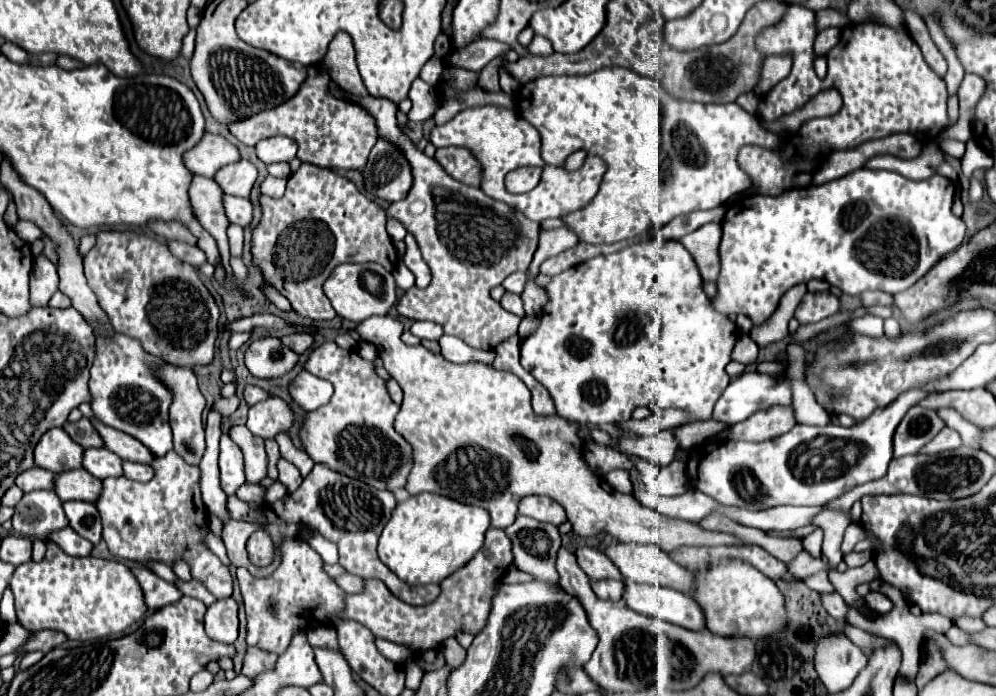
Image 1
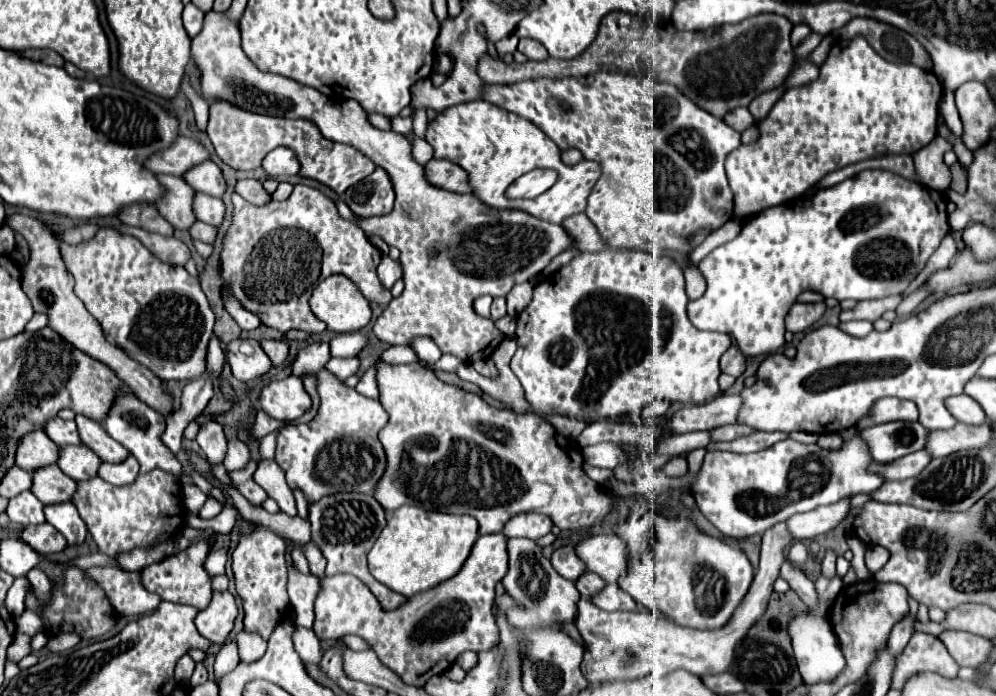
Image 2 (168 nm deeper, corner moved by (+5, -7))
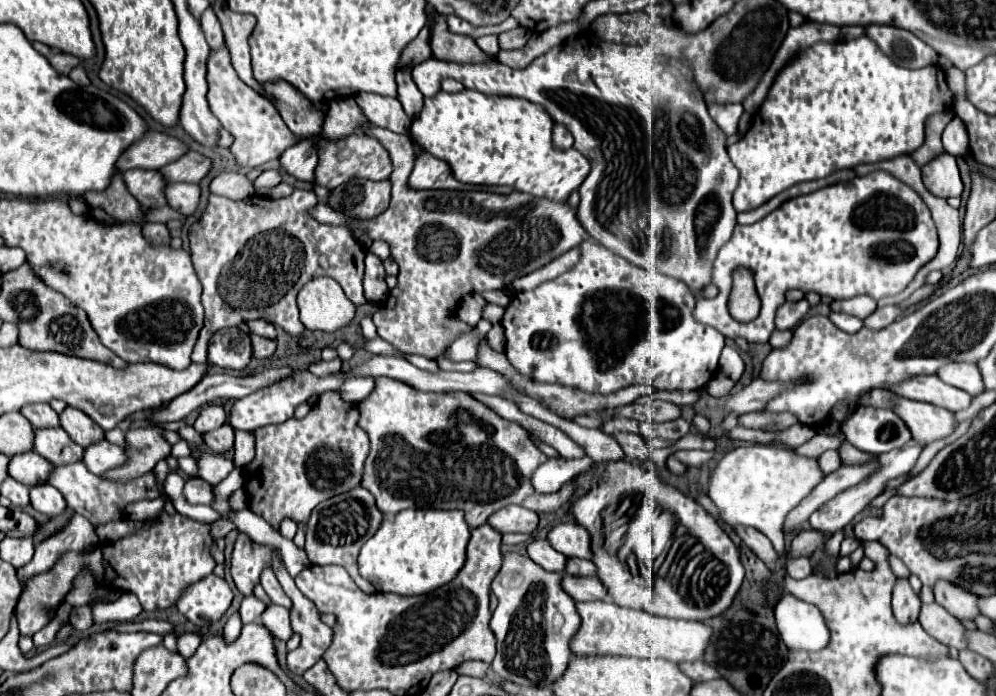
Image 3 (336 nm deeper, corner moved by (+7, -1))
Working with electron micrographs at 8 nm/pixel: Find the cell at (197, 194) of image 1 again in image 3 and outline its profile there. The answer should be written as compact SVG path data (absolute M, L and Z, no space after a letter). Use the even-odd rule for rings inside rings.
M130 169L124 175L124 183L128 191L134 195L134 199L144 207L144 209L154 209L154 207L164 207L164 187L166 179L158 171L148 171L148 169Z

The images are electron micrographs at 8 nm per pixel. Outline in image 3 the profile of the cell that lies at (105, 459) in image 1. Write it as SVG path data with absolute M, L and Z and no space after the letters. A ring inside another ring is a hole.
M60 427L34 429L34 451L52 465L68 465L82 461L84 449L76 445Z

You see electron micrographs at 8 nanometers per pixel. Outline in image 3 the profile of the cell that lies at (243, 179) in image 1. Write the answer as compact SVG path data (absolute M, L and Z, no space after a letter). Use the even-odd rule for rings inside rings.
M186 151L180 159L176 159L170 165L164 165L160 169L162 177L166 181L188 181L188 183L200 183L202 177L210 171L210 159L196 151Z

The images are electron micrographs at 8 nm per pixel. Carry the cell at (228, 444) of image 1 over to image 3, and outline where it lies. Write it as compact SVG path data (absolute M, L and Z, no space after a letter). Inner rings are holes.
M212 403L208 407L204 407L194 423L194 429L198 433L208 433L212 429L218 429L222 423L226 421L226 413L224 413L224 407L218 405L218 403Z

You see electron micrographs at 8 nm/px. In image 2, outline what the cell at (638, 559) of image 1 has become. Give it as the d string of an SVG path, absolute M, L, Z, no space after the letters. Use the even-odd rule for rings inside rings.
M592 535L576 545L576 555L606 583L618 583L628 569L628 547L618 535Z

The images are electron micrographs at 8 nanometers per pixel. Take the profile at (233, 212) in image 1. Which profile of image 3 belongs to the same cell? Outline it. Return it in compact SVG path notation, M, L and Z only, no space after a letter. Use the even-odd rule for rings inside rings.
M166 183L164 197L172 209L182 215L192 215L198 207L200 187L194 183Z

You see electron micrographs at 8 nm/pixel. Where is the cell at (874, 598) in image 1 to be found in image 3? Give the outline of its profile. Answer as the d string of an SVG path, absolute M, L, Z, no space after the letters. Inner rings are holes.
M936 581L934 595L936 603L940 603L948 613L952 613L958 619L972 619L980 615L976 605L976 595L966 589L958 589L948 581Z

